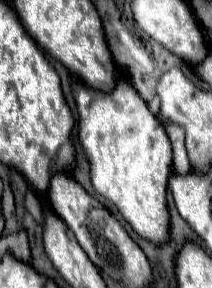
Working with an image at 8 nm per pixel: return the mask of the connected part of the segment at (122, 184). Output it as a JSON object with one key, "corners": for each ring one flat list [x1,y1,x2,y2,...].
{"corners":[[123,78,111,94,97,92,73,82,79,110,79,142,91,166,91,184,97,194,111,200,129,226,145,240,163,244,169,238,167,178,171,174,171,142,165,126,153,114,139,92]]}

